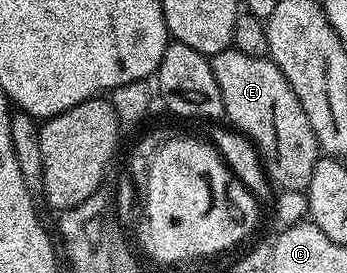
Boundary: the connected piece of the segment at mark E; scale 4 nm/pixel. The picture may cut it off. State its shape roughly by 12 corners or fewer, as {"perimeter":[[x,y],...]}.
{"perimeter":[[268,56],[209,60],[224,115],[282,189],[308,189],[315,130]]}

